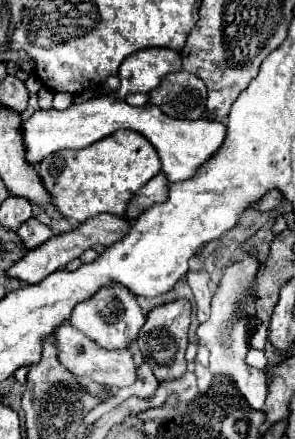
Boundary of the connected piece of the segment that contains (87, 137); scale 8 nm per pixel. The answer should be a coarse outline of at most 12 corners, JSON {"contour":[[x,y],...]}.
{"contour":[[99,96],[21,122],[25,160],[143,134],[169,182],[219,150],[225,124]]}

